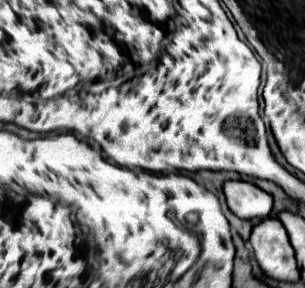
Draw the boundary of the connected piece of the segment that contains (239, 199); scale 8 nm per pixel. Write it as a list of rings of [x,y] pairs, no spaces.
[[[226,181],[224,195],[230,211],[240,219],[264,219],[272,211],[272,197],[246,181]]]

